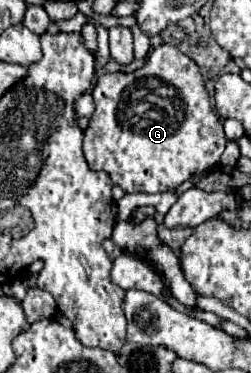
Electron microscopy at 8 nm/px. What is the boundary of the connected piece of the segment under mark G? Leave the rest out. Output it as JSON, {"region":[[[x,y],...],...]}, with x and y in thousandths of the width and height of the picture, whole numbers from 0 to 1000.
{"region":[[[649,115],[602,131],[602,153],[578,158],[578,174],[522,201],[490,190],[402,201],[363,255],[378,303],[355,319],[331,373],[347,442],[363,458],[434,464],[450,496],[482,501],[498,517],[641,517],[697,507],[785,458],[841,453],[873,437],[896,399],[888,335],[841,282],[793,180],[713,131]]]}

